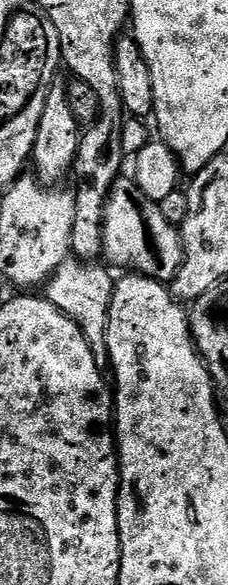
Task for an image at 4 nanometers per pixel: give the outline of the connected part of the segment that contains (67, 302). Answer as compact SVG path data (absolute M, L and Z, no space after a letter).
M69 258L52 274L45 285L44 296L63 314L70 316L82 328L94 354L95 364L101 373L111 367L108 348L108 324L110 304L113 302L115 279L98 264L81 262Z

